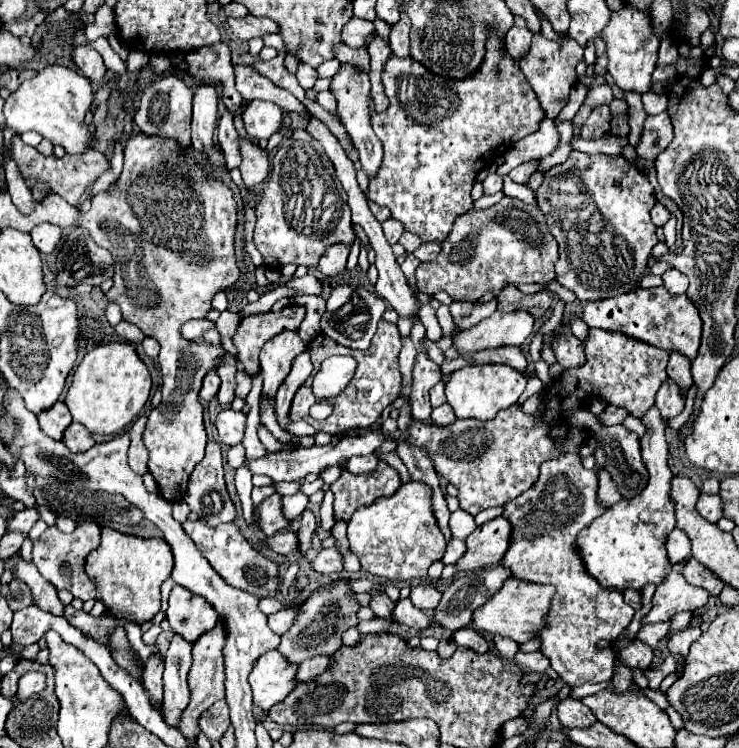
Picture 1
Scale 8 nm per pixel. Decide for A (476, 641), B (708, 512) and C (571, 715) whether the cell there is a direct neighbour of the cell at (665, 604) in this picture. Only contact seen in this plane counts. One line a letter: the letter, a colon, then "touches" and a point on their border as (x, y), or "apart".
A: apart
B: apart
C: apart

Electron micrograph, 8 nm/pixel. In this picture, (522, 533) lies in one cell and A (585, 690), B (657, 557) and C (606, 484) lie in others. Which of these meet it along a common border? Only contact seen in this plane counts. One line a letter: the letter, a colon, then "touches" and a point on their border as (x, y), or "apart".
A: touches (591, 683)
B: touches (582, 561)
C: touches (596, 490)

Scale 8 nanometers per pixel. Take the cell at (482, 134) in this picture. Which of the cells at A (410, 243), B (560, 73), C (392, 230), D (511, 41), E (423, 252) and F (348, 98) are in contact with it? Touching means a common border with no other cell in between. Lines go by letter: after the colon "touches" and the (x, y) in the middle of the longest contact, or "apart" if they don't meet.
A: touches (416, 234)
B: touches (532, 89)
C: touches (399, 222)
D: touches (507, 55)
E: touches (432, 241)
F: touches (381, 146)

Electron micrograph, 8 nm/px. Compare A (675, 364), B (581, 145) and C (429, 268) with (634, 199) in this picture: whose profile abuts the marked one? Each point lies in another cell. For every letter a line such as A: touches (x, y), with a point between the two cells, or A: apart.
A: apart
B: touches (596, 153)
C: touches (552, 236)

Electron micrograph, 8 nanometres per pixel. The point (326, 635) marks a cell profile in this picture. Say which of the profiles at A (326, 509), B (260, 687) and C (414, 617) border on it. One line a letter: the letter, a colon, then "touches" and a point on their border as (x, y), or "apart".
A: apart
B: touches (286, 658)
C: apart

